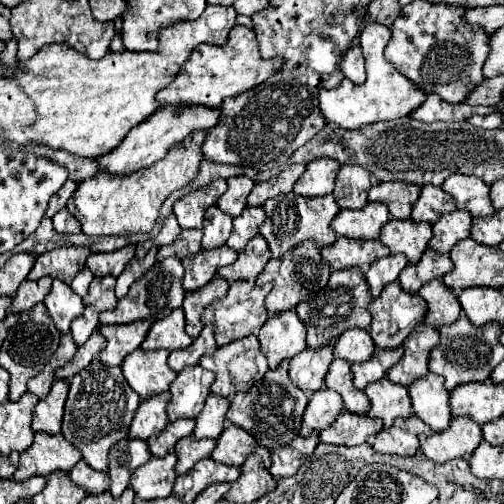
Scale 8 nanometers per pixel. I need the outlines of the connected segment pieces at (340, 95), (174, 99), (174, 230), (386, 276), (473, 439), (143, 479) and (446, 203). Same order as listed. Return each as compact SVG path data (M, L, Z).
M367 24L359 36L359 45L365 56L365 68L367 78L363 84L353 84L351 80L343 80L333 90L321 90L319 94L319 108L329 124L337 124L339 128L361 128L371 122L379 120L395 120L401 116L407 116L413 108L425 102L425 94L411 82L405 80L387 60L385 60L385 44L391 38L391 30L381 24Z
M235 26L229 32L229 38L223 46L213 44L199 44L189 60L181 66L179 76L157 94L157 102L161 108L187 108L187 106L205 106L205 108L219 108L225 98L235 98L245 90L265 82L271 74L281 68L281 60L263 60L259 54L259 42L255 32L245 26Z
M171 214L171 216L165 220L161 232L159 232L155 238L151 238L149 244L145 244L145 246L165 246L165 244L173 244L179 234L181 234L181 226L177 224L175 216Z
M391 254L391 256L385 256L377 262L373 262L369 266L369 270L365 272L365 278L367 278L367 284L369 284L373 298L377 298L381 294L385 284L395 282L405 266L407 266L405 254Z
M453 418L449 432L421 436L421 450L437 464L445 464L455 458L469 458L483 440L481 426L471 418Z
M169 454L163 458L151 458L149 464L143 464L131 476L131 488L141 500L167 498L173 492L173 484L177 478L175 472L177 456Z
M423 186L421 196L419 196L417 204L413 206L411 220L419 222L419 218L431 218L427 222L435 224L443 214L451 214L451 212L455 212L455 204L447 192L443 192L437 186Z

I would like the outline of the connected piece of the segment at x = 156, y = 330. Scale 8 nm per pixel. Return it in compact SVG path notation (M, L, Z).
M181 308L173 310L169 316L157 320L147 338L143 340L143 350L179 350L191 344L191 336L185 332L185 314Z

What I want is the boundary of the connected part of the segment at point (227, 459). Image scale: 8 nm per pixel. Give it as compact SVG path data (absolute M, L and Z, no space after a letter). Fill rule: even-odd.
M227 426L223 430L223 434L219 436L211 458L221 464L243 466L243 462L249 454L261 454L263 466L265 468L271 466L271 456L269 456L267 448L263 448L263 452L261 452L257 440L253 440L253 436L249 436L249 432L245 432L243 428L237 428L237 426Z

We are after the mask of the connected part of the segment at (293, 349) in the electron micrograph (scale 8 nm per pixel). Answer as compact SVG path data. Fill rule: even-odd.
M289 310L277 316L269 316L269 320L259 330L261 352L269 360L269 368L277 368L283 360L293 358L305 348L305 326L299 316Z

